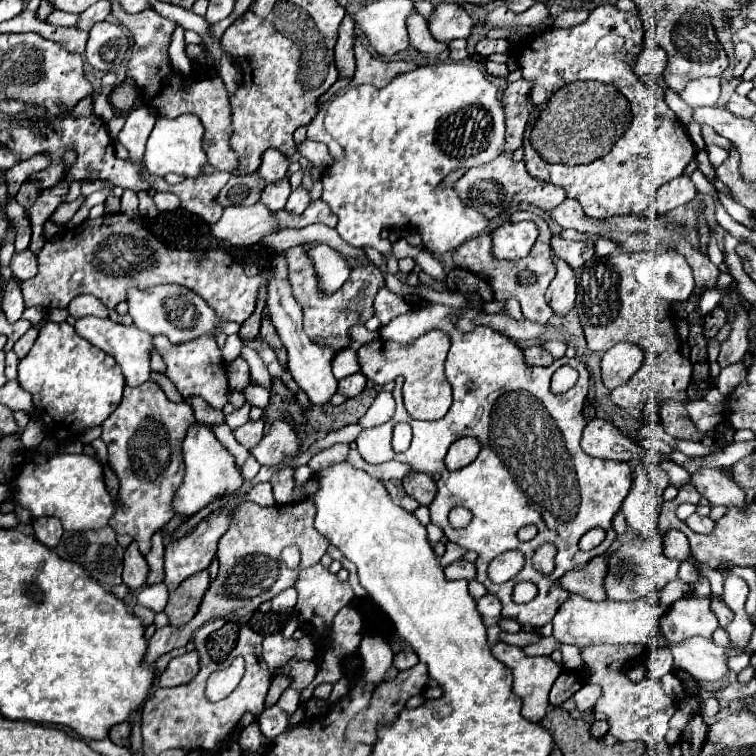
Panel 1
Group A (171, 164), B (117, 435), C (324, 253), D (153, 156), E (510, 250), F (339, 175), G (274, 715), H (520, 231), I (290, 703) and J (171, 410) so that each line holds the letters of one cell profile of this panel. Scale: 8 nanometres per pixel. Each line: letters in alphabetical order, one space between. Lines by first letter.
A D
B J
C
E H
F
G
I

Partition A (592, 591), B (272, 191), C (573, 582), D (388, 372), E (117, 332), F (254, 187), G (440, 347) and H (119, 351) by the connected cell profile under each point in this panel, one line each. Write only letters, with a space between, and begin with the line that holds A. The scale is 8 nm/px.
A C
B
D G
E H
F

